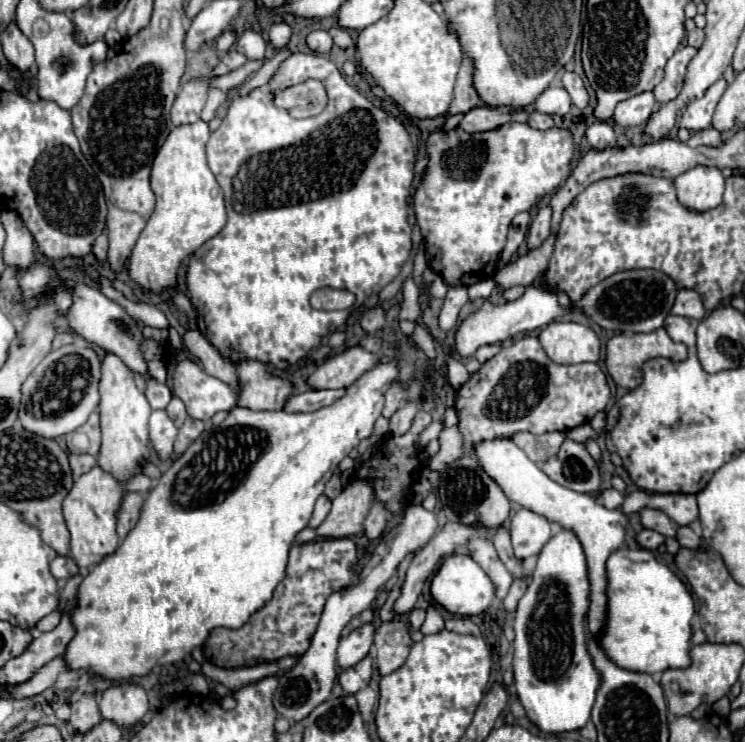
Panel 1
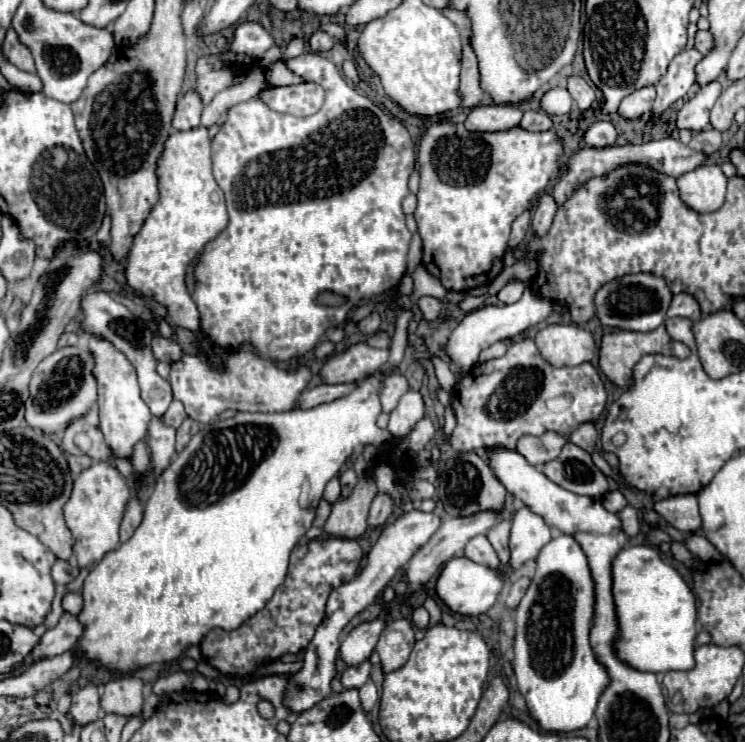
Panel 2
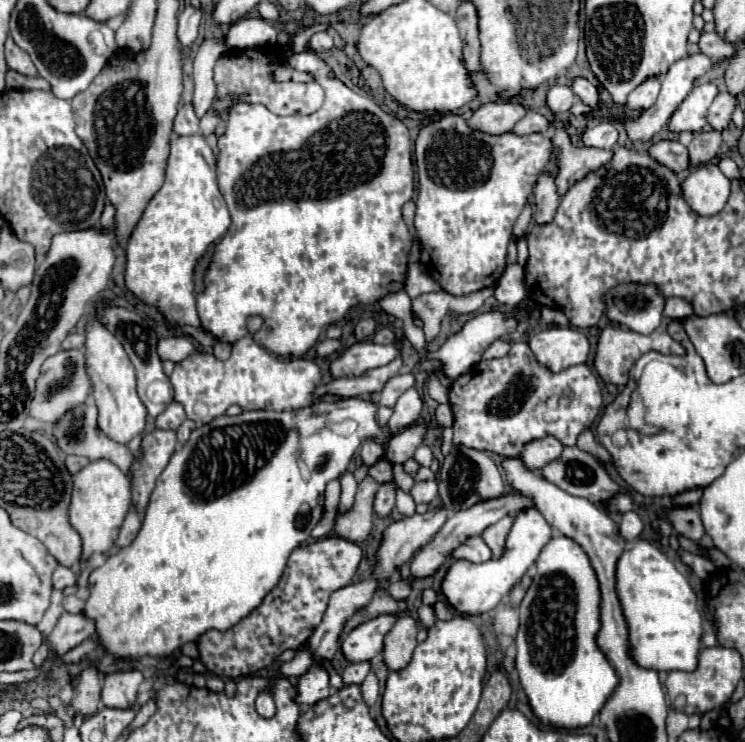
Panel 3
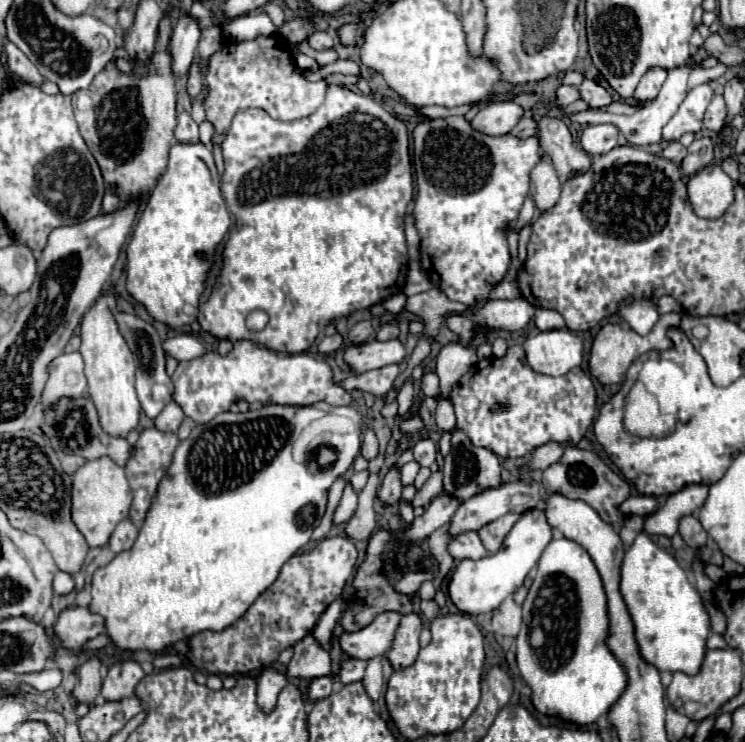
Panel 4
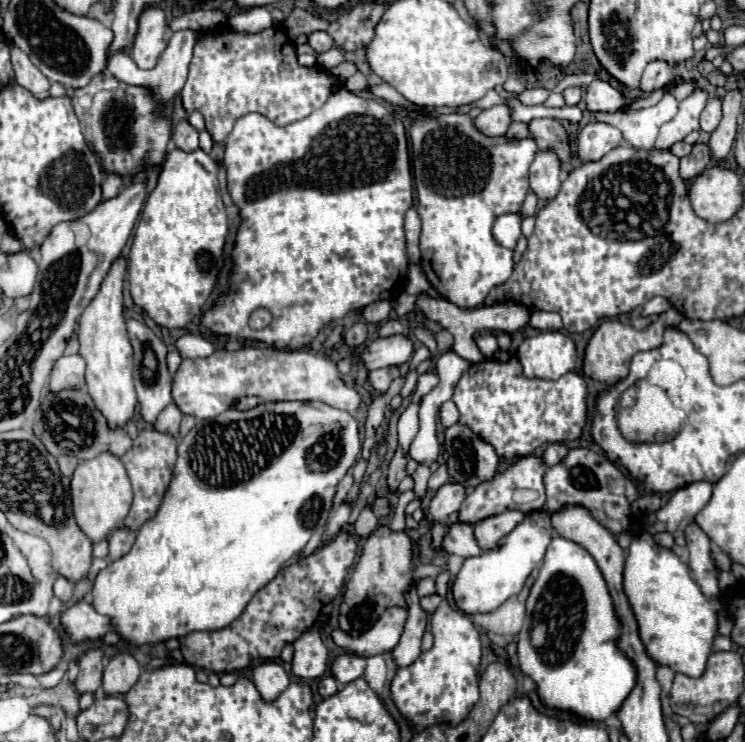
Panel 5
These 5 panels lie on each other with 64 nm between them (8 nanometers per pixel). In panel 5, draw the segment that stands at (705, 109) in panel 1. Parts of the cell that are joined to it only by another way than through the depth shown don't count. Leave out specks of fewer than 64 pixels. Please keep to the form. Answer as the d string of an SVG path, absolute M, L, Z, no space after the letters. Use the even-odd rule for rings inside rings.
M694 90L688 98L684 98L680 102L678 114L660 128L660 134L656 138L654 148L656 150L672 148L672 144L682 142L686 138L686 134L690 134L692 130L698 130L700 128L698 116L704 110L706 100L708 100L708 94L702 92L702 90Z

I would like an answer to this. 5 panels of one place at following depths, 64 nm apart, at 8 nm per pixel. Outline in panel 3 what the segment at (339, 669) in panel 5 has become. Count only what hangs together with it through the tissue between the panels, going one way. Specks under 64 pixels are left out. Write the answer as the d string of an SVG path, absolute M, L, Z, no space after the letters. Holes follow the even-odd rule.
M350 662L344 672L342 672L342 678L344 678L344 684L362 684L366 674L370 670L370 662Z

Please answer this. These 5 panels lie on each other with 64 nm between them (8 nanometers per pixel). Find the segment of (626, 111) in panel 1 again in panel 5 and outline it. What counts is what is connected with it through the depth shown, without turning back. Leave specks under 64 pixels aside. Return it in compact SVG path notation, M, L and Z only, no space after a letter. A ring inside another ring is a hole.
M654 60L646 66L644 76L640 80L640 90L642 92L652 92L658 88L664 88L672 78L672 66L664 60Z

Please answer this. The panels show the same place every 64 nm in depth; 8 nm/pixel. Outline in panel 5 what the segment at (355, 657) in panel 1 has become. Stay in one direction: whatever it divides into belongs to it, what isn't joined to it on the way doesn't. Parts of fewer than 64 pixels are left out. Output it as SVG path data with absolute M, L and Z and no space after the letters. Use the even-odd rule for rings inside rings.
M400 606L388 608L380 616L380 620L368 632L364 632L362 636L352 638L346 632L342 632L340 628L336 628L336 630L332 630L332 640L340 648L344 648L348 652L354 652L358 656L374 656L374 654L390 652L402 636L406 618L408 618L406 608L400 608Z

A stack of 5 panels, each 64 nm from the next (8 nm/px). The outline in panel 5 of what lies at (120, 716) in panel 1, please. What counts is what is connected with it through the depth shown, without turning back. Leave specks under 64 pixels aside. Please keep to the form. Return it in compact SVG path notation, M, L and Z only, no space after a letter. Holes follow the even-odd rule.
M116 654L104 668L104 692L106 694L126 694L140 676L140 664L132 654Z

